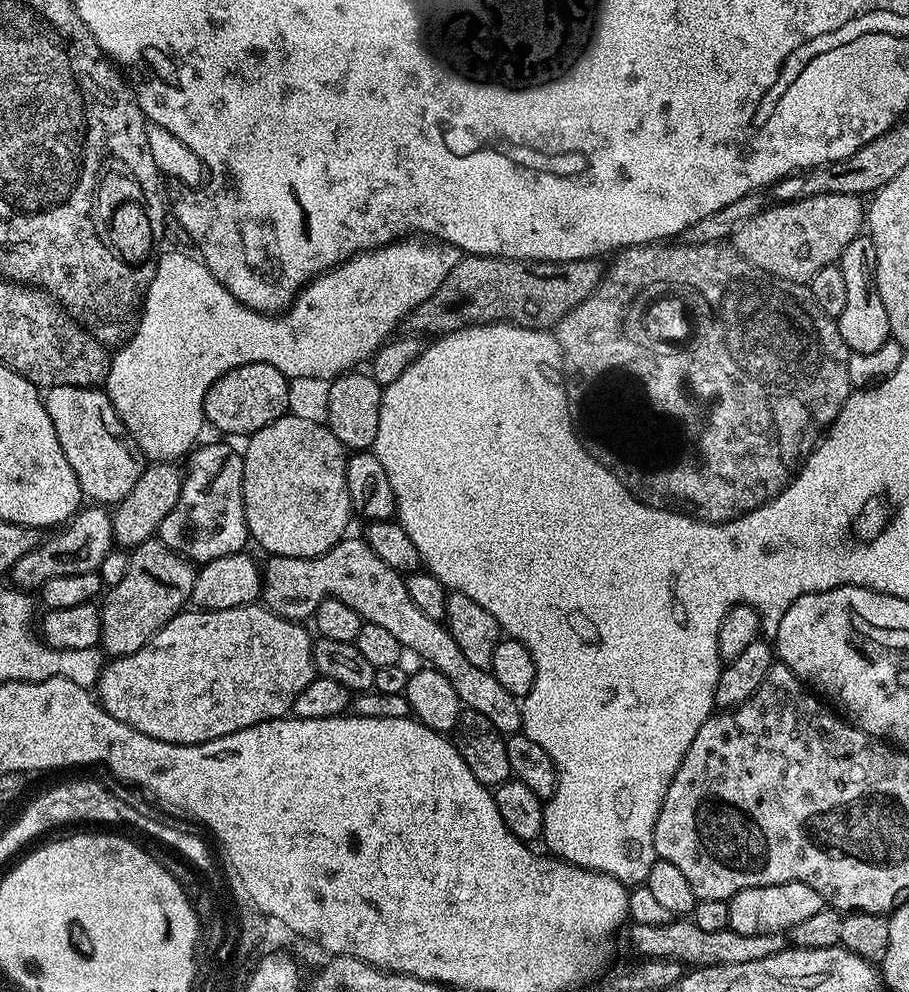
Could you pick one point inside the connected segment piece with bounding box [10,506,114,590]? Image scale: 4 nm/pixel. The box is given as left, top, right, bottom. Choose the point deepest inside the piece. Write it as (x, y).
(77, 547)

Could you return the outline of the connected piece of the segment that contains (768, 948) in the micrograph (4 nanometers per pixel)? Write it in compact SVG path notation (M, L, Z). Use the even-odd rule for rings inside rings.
M674 918L662 926L642 926L632 924L629 927L628 940L637 952L637 957L654 960L676 960L679 964L692 968L706 966L734 966L738 962L754 962L758 958L770 958L786 946L786 936L782 932L770 934L738 934L731 928L713 930L711 934L702 930L691 918Z

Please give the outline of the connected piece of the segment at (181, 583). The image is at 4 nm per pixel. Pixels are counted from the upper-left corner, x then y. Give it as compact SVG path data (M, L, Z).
M158 538L142 542L131 549L130 566L126 575L122 582L118 582L118 586L107 589L103 597L104 604L99 605L102 622L99 647L112 658L142 650L142 646L146 646L148 639L158 630L162 630L166 622L185 611L186 605L192 599L196 573L193 561L179 556Z

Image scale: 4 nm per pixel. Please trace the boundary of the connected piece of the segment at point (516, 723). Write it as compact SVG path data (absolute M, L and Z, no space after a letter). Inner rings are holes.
M345 538L334 545L324 556L315 556L314 558L272 556L269 561L269 564L265 563L262 568L262 600L273 612L286 617L288 620L304 622L307 621L307 616L308 619L315 617L318 606L323 600L331 598L346 602L346 606L350 606L350 610L354 610L360 615L361 621L383 626L389 634L394 634L394 638L398 638L401 649L408 651L409 648L414 655L424 659L421 661L427 662L431 667L437 668L446 678L450 678L450 686L454 686L454 691L458 694L460 703L464 708L478 710L478 714L490 718L491 724L499 732L516 734L521 731L521 701L510 695L500 685L498 678L492 676L491 671L473 666L470 658L466 658L466 654L462 654L462 650L458 650L458 642L454 642L454 638L448 633L447 627L441 621L426 618L426 614L422 614L422 610L418 610L418 606L414 606L414 602L410 602L410 598L406 594L404 576L394 571L390 566L386 566L386 562L382 562L382 558L378 558L378 554L374 554L374 550L370 550L370 546L365 540Z

